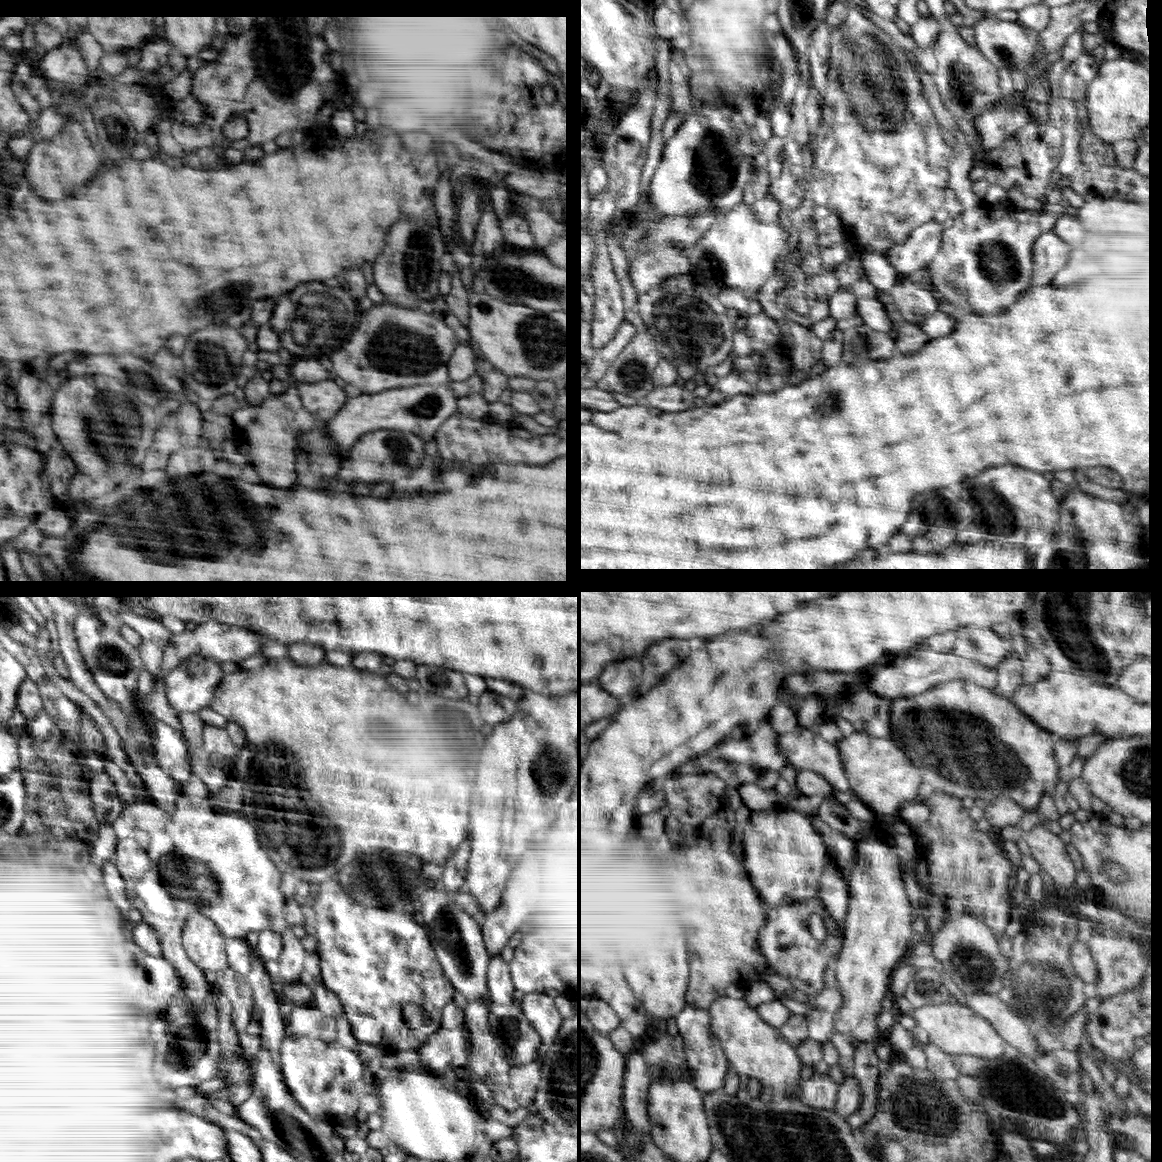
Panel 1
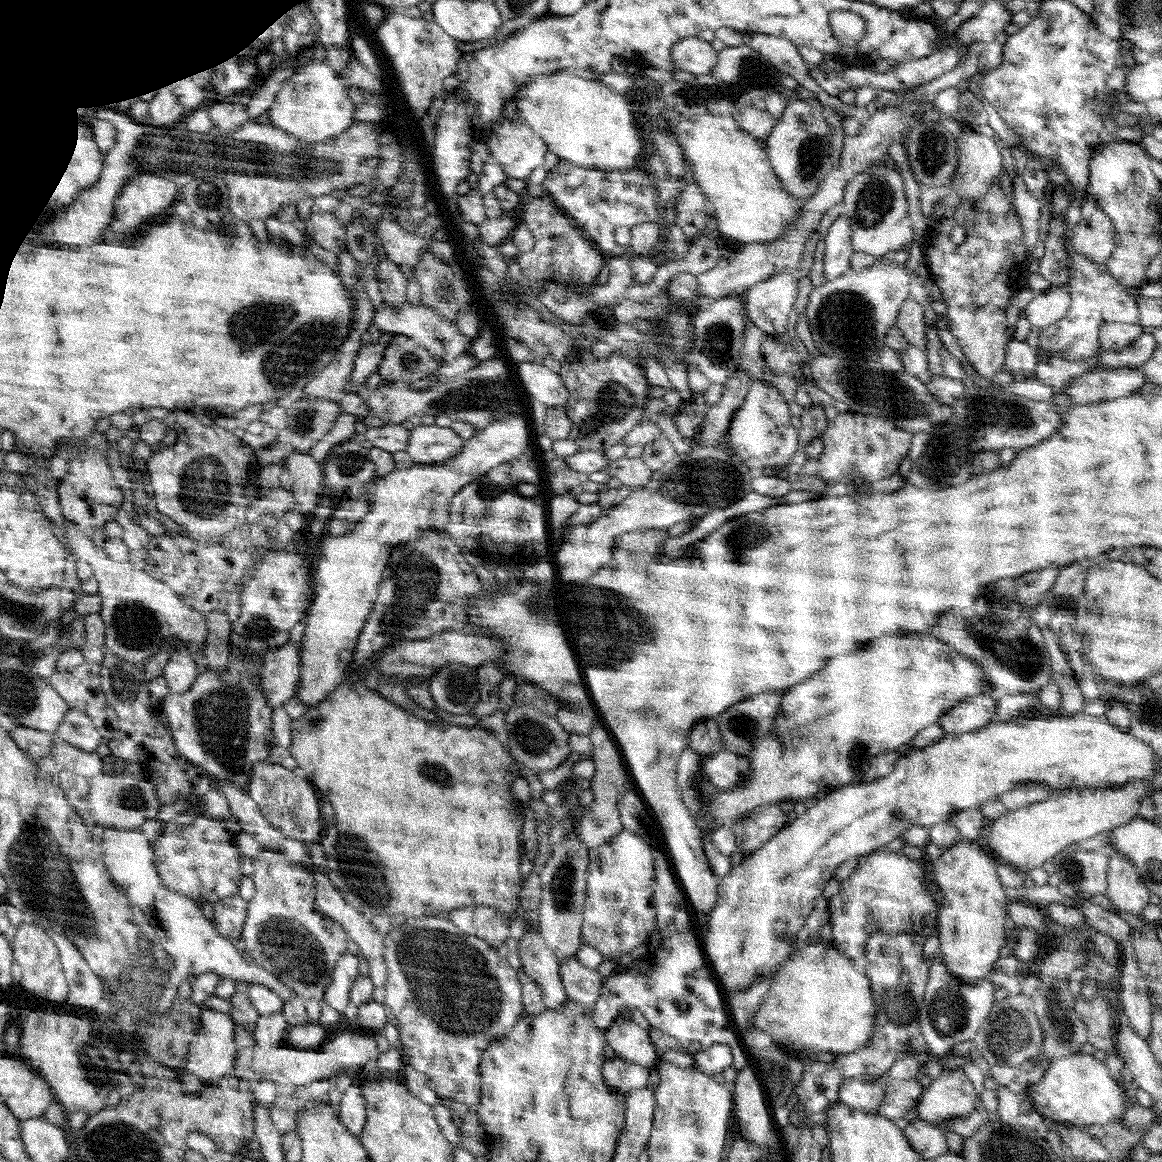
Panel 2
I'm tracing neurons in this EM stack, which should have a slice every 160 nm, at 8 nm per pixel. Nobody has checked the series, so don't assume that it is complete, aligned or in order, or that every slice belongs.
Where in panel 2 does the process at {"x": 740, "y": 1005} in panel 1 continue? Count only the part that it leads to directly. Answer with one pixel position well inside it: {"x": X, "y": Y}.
{"x": 869, "y": 1150}

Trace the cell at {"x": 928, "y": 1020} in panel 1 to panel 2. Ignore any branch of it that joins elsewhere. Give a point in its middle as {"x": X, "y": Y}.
{"x": 1078, "y": 1090}

